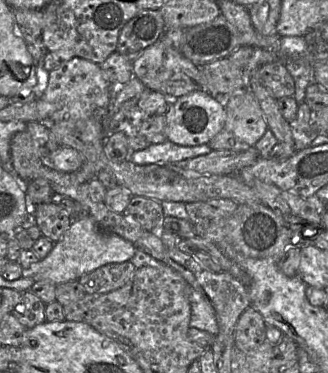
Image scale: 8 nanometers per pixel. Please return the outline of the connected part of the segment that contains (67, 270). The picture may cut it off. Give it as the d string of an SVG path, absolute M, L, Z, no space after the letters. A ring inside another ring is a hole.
M89 215L78 221L72 220L70 227L54 244L51 252L26 270L26 273L32 276L35 282L46 280L59 285L68 281L76 281L82 275L107 264L130 261L135 252L135 244L117 234L101 230Z

